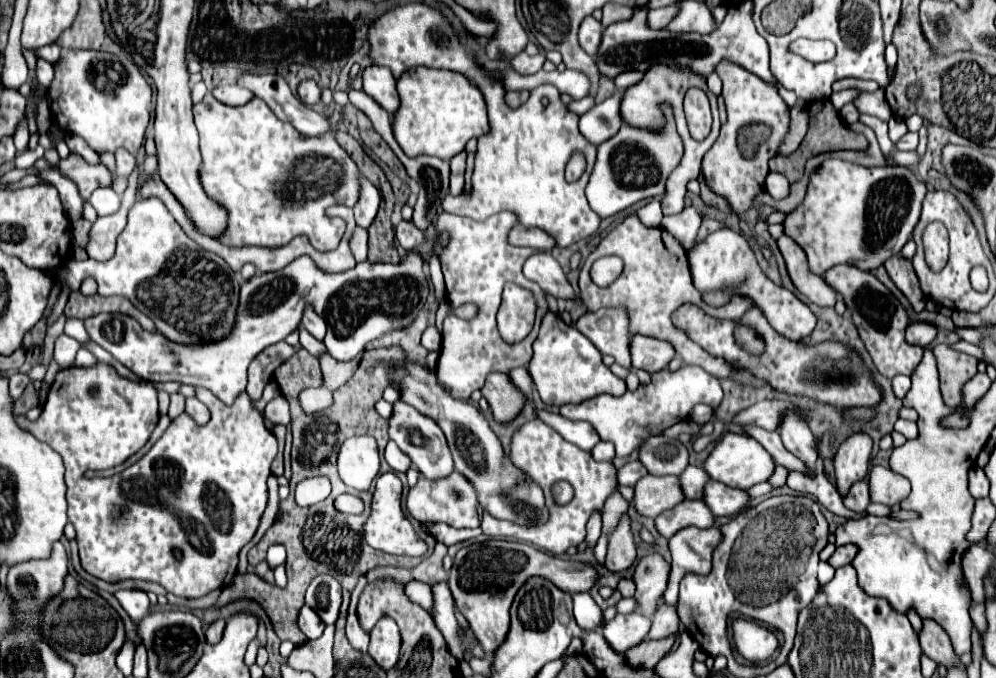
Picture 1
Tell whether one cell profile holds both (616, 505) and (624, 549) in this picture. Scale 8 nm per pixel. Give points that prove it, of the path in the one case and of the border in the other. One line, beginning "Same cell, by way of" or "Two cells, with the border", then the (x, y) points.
Two cells, with the border (605, 564), (609, 538), (615, 533), (615, 530), (617, 529), (619, 522), (626, 515), (628, 515)

